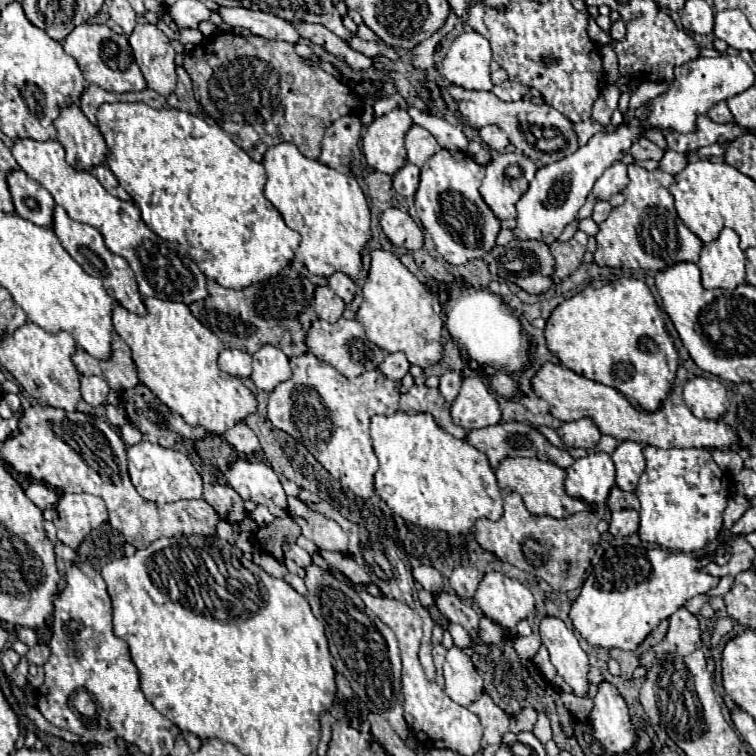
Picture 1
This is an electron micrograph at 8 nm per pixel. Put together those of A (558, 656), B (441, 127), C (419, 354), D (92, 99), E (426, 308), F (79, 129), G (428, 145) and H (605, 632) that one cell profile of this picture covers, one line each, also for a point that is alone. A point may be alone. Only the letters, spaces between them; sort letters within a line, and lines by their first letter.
A
B
C E
D
F
G
H

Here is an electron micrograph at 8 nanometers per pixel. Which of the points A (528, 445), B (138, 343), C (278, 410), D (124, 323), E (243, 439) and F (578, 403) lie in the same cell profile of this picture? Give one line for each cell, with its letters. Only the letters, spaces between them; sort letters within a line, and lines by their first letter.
A
B D
C
E
F

